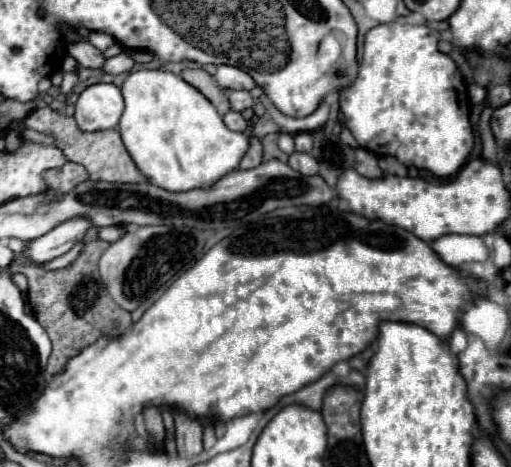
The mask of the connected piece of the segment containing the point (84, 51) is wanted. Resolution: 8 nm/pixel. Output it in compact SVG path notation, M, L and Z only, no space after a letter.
M78 41L78 43L70 43L66 47L68 55L74 57L78 61L78 65L82 67L102 67L104 63L104 55L102 51L98 51L94 45L90 45L88 41Z

